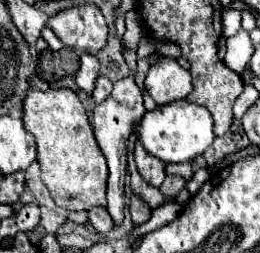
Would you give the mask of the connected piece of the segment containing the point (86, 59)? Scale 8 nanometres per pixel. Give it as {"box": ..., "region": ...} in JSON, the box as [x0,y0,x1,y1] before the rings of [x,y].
{"box":[74,53,100,99],"region":[[[82,53],[80,55],[80,69],[74,77],[76,85],[80,87],[80,91],[84,91],[88,95],[88,99],[92,99],[92,91],[94,91],[94,81],[100,73],[100,63],[96,57]]]}

